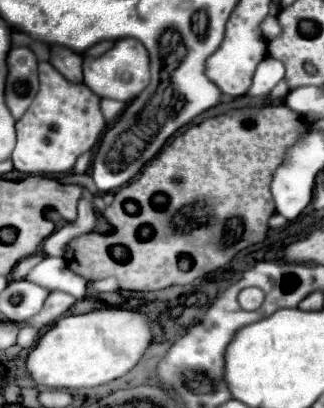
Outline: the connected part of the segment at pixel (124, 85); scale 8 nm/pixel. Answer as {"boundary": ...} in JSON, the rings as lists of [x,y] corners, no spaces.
{"boundary":[[[119,39],[105,55],[97,59],[85,57],[83,75],[83,83],[99,97],[107,95],[109,99],[131,103],[149,85],[149,53],[137,39]]]}

